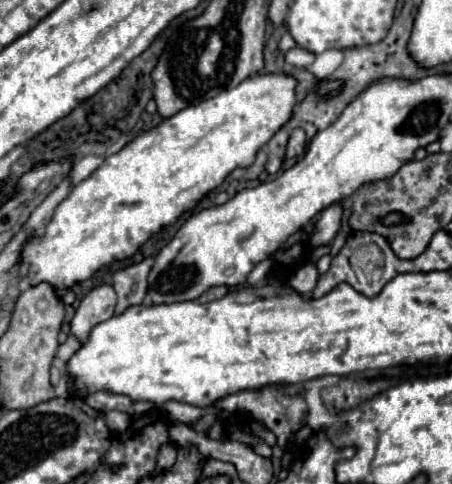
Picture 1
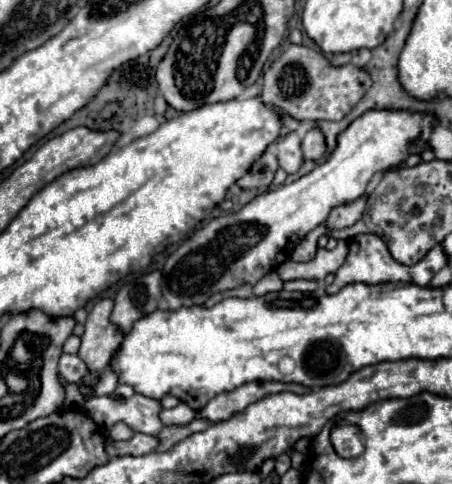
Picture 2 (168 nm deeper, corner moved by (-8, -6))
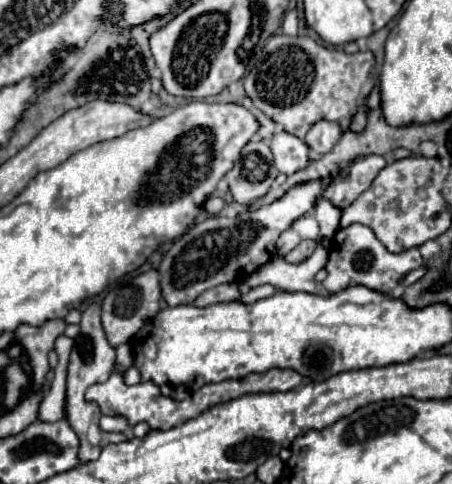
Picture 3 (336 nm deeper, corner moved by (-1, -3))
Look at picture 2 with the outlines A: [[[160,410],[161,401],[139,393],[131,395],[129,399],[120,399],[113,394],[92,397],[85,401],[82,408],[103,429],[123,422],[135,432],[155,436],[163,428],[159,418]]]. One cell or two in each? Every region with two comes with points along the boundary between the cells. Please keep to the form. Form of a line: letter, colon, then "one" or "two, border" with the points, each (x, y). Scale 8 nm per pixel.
A: one

